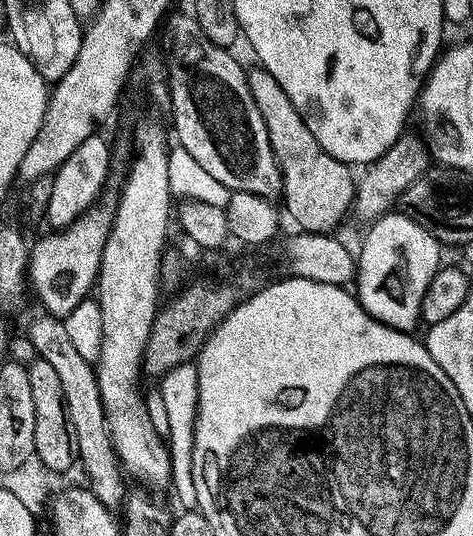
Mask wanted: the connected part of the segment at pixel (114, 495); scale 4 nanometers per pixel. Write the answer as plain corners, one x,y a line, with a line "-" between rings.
47,312
41,315
41,318
36,318
29,324
26,336
32,342
33,351
39,358
46,360
46,364
54,367
54,372
62,383
62,396
68,409
68,419
72,429
76,431
76,453
82,466
84,462
84,474
88,477
87,489
109,508
123,507
126,497
125,475
122,473
116,449
112,447
108,421
104,418
96,367
78,353
78,348
74,348
74,343
70,340
70,332
66,332
61,319
53,318

